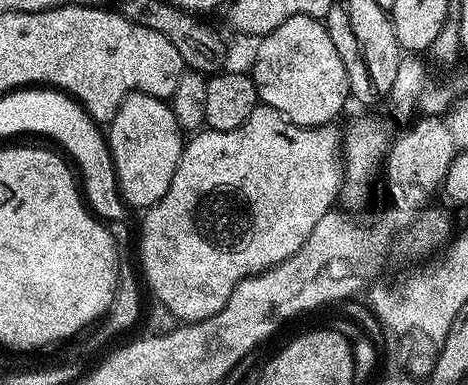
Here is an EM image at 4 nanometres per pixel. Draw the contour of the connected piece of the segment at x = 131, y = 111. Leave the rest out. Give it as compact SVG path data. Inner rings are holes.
M131 93L121 103L105 136L115 165L119 196L132 210L150 209L169 191L185 144L184 130L180 129L170 104L148 93Z

